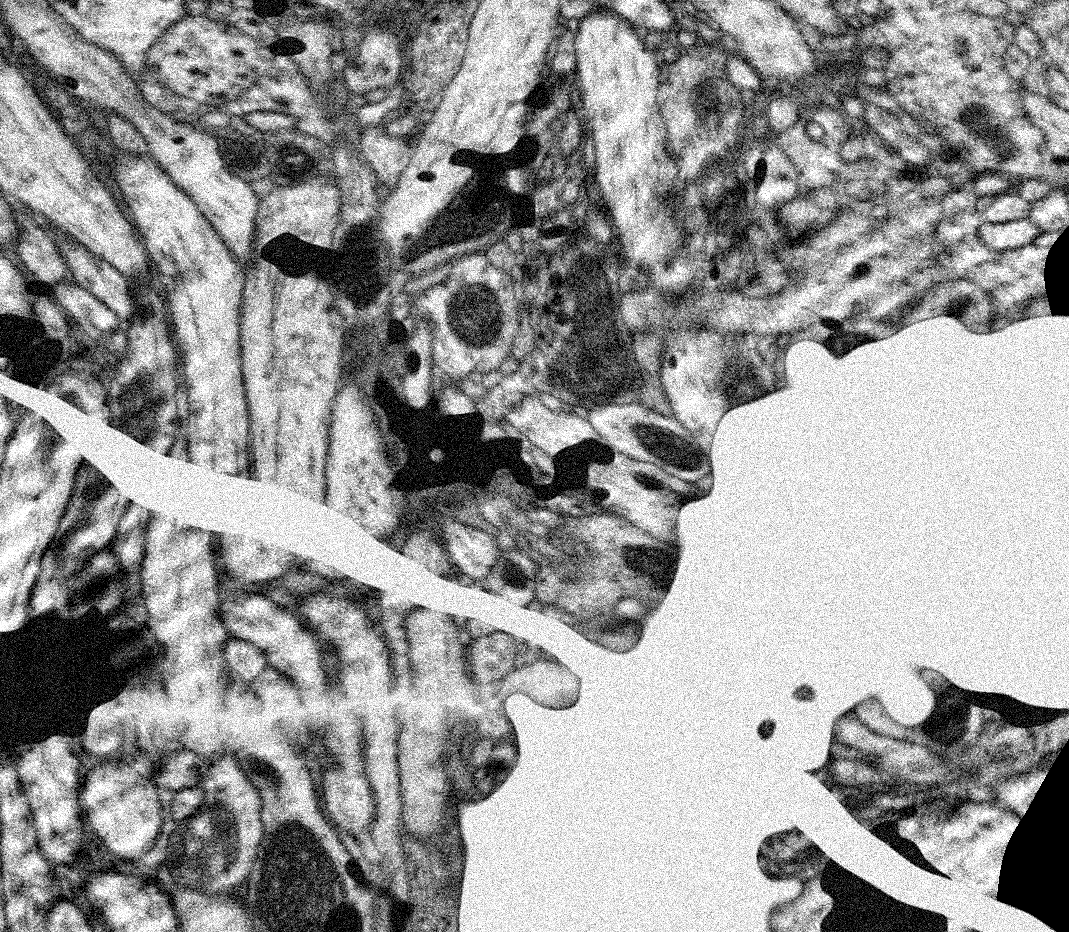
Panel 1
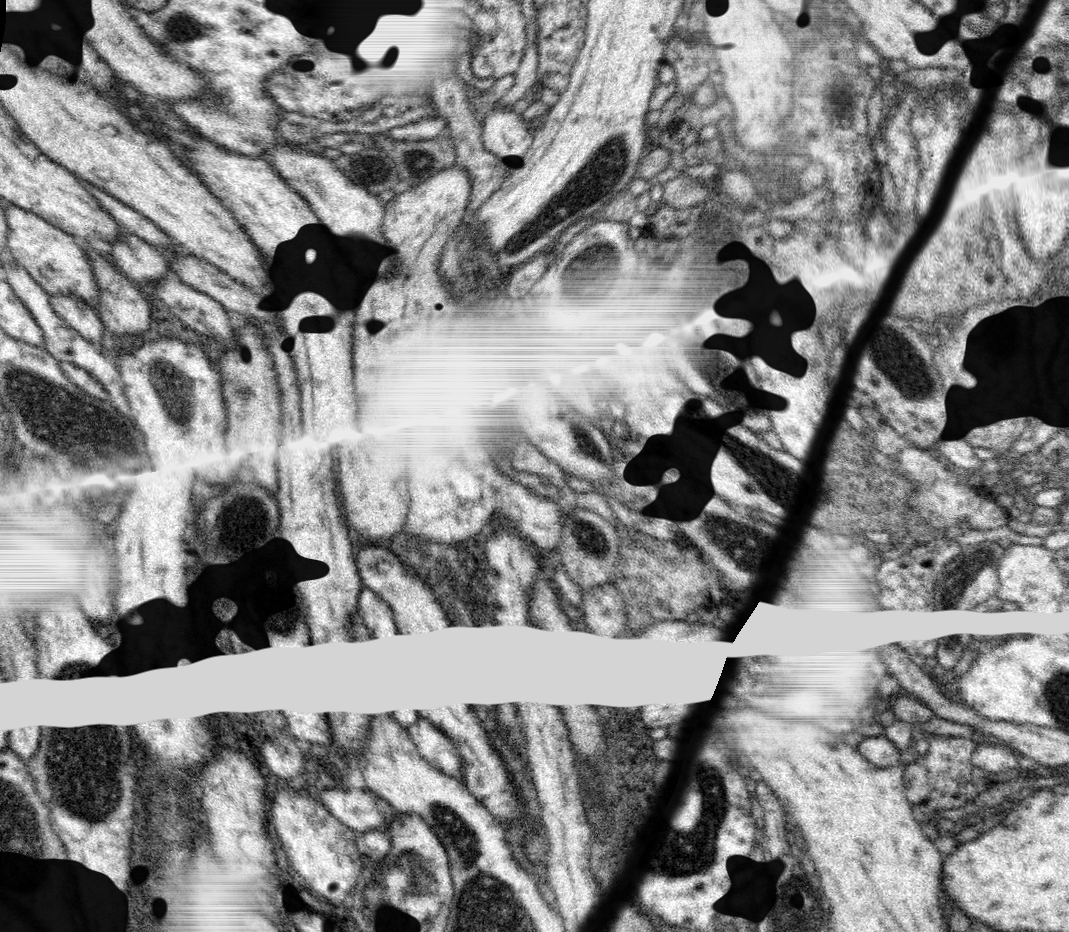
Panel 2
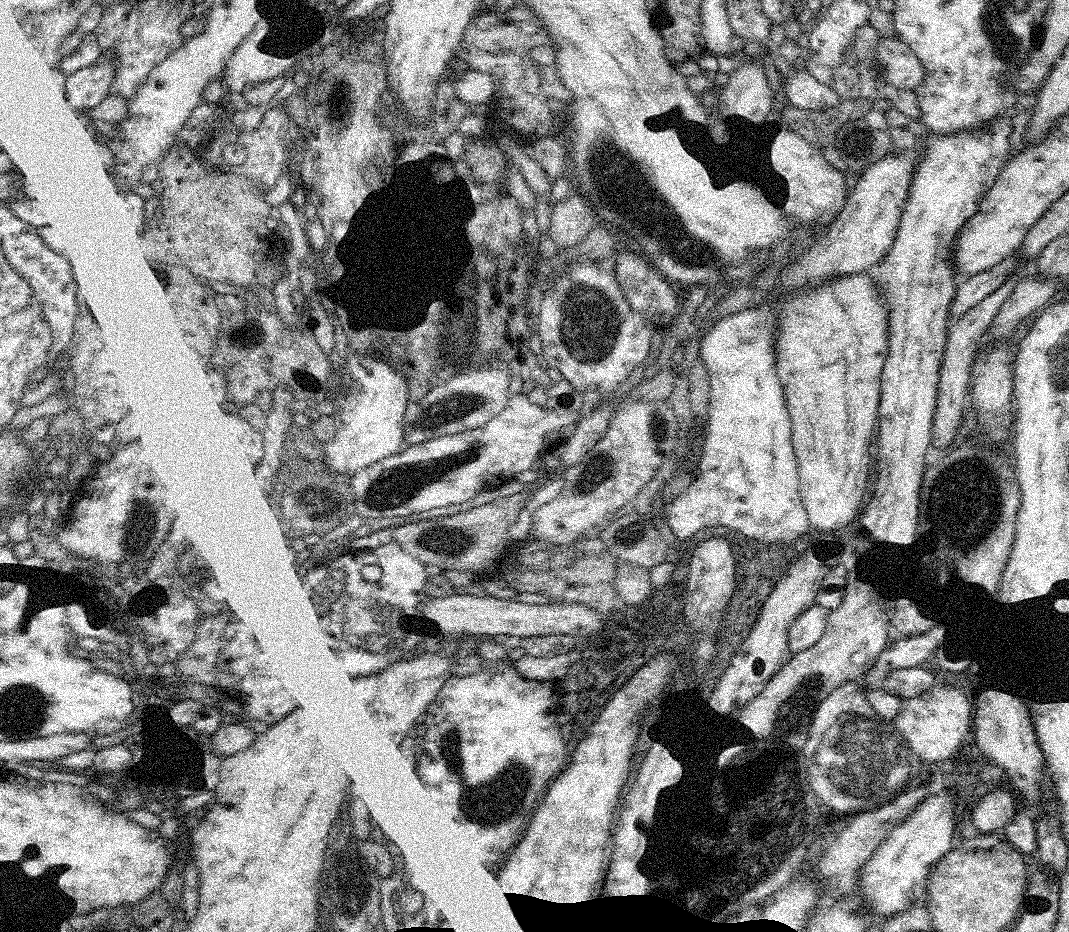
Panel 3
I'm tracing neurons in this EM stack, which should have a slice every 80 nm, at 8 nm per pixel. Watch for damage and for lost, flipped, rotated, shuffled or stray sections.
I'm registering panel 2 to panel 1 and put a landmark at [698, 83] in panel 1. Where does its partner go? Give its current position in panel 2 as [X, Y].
[832, 71]

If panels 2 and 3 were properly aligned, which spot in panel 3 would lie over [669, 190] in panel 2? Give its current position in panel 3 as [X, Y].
[517, 210]

